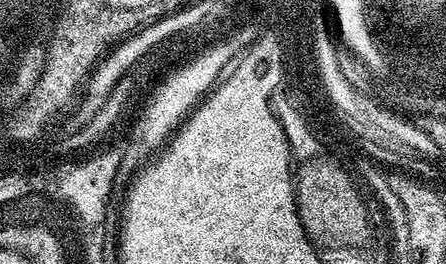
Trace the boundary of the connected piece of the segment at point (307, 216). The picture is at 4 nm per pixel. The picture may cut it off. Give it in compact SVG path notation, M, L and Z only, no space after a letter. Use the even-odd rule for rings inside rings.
M306 163L300 166L295 182L295 203L309 241L333 247L362 242L367 234L367 221L353 184L347 182L347 178L332 165L314 166Z

